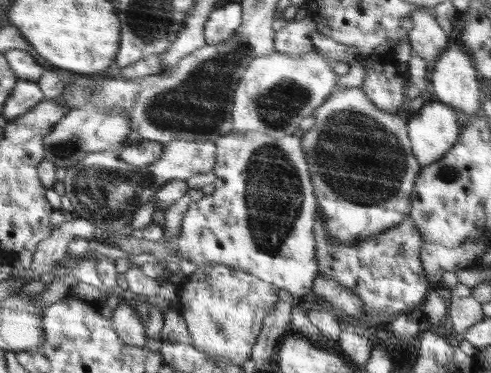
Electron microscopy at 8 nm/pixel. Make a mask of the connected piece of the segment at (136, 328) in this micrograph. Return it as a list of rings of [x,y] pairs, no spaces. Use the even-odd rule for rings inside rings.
[[[131,302],[118,304],[112,313],[111,320],[119,339],[133,347],[144,347],[148,339],[146,329],[133,304]]]

